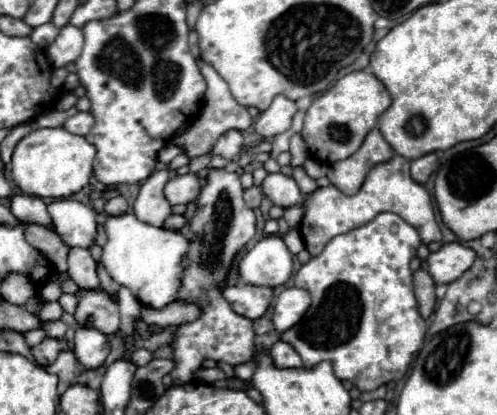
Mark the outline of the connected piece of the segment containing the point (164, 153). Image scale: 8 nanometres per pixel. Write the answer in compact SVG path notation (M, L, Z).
M170 142L168 146L164 146L164 148L158 152L158 160L164 162L164 164L168 164L168 162L170 162L172 158L176 158L178 154L182 154L182 148L176 146L174 142Z

